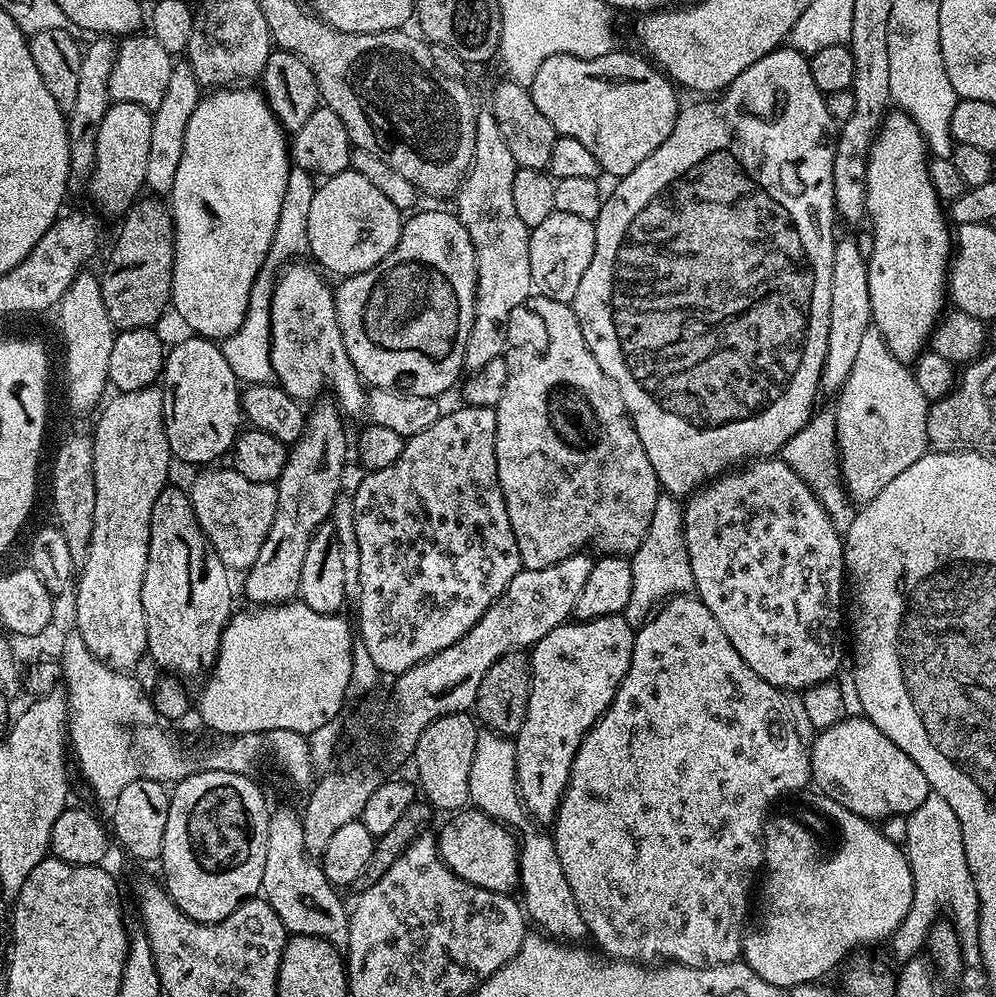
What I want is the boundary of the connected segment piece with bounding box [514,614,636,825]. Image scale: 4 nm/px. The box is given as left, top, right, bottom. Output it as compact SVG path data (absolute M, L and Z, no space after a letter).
M623 615L599 616L596 620L581 620L560 624L546 638L532 645L530 649L530 671L532 689L528 699L528 717L519 736L515 737L516 746L516 788L520 792L525 809L533 821L551 825L560 809L560 798L568 789L568 779L576 751L584 741L584 736L593 728L600 715L611 704L626 670L632 665L634 650L634 628Z

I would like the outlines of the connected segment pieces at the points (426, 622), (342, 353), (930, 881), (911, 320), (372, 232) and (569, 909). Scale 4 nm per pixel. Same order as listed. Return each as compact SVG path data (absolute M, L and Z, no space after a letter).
M459 406L452 413L445 415L430 430L422 430L422 434L407 437L402 454L398 454L398 462L386 466L377 472L368 472L365 480L356 488L352 496L350 514L354 518L355 533L358 536L359 557L361 565L361 592L358 601L360 607L360 628L358 624L359 643L366 646L371 661L380 674L389 672L392 678L410 670L418 662L446 650L446 646L454 646L458 638L462 638L486 614L489 606L508 589L514 574L521 570L518 542L514 542L514 530L510 530L510 514L506 514L506 502L502 494L502 486L498 482L498 466L496 465L496 409L473 408Z
M292 262L279 273L272 289L270 306L270 324L272 326L272 372L281 388L284 388L294 399L307 402L315 401L324 388L324 380L332 387L335 403L345 417L364 416L368 407L368 392L360 379L354 362L350 360L342 338L342 330L336 313L336 293L333 285L328 285L325 273L311 263Z
M929 794L926 802L922 802L918 810L907 813L907 817L907 835L902 847L908 858L910 874L914 878L914 898L910 902L910 910L906 910L904 924L922 922L930 926L937 921L939 916L936 915L939 914L940 908L945 908L949 916L947 919L960 940L965 965L969 969L979 969L980 943L976 922L980 918L980 903L962 842L958 814L950 810L946 798Z
M892 110L885 115L872 139L866 166L866 216L869 221L872 219L872 249L869 247L866 252L872 322L882 334L890 354L905 362L915 361L925 351L932 330L945 311L948 265L954 248L945 209L928 173L929 161L924 160L928 155L928 146L915 122L905 112Z
M351 170L334 174L317 187L310 201L308 252L325 273L333 272L336 278L353 276L362 270L370 270L370 266L382 262L382 258L386 258L386 254L398 246L401 227L402 213L396 209L394 202L390 202L390 198L386 198L386 194L382 194L382 190L378 190L378 186L374 186L374 182L370 182L370 178L362 178L362 174Z
M528 836L518 852L518 892L527 919L537 924L543 935L557 942L578 942L588 936L588 927L572 896L570 882L562 870L555 839L548 836Z

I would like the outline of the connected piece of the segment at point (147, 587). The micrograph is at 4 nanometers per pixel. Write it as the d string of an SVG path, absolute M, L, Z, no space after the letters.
M166 486L162 490L162 494L158 494L158 502L154 502L154 510L150 514L150 546L146 554L146 574L142 578L142 610L146 618L146 638L148 639L147 655L152 656L152 660L160 668L165 668L168 672L173 672L176 676L200 676L209 671L212 665L216 663L216 655L220 650L220 639L224 633L224 628L234 615L234 607L232 608L232 584L228 581L230 570L218 558L218 554L208 543L204 532L200 528L198 518L194 514L194 506L192 505L192 497L187 491L184 492L180 488L172 488Z

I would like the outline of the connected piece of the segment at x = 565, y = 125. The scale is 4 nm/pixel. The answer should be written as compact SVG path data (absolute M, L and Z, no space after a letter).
M613 50L602 58L589 60L570 54L554 54L554 58L546 58L546 62L538 66L538 74L534 74L530 89L534 106L546 114L546 122L554 126L556 133L582 142L582 146L594 154L601 169L609 172L612 178L630 174L638 162L646 162L646 158L670 138L678 111L677 89L672 81L643 55L620 51Z

